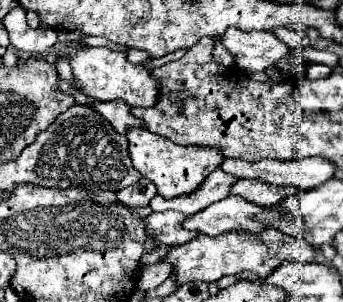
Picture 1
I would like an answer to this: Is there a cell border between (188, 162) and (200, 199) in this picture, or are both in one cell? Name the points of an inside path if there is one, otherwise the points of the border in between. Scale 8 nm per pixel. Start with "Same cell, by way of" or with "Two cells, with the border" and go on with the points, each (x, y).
Two cells, with the border (157, 195), (171, 199), (177, 198), (177, 196), (192, 194), (195, 190), (199, 189), (199, 186), (209, 177), (211, 172), (221, 167)

